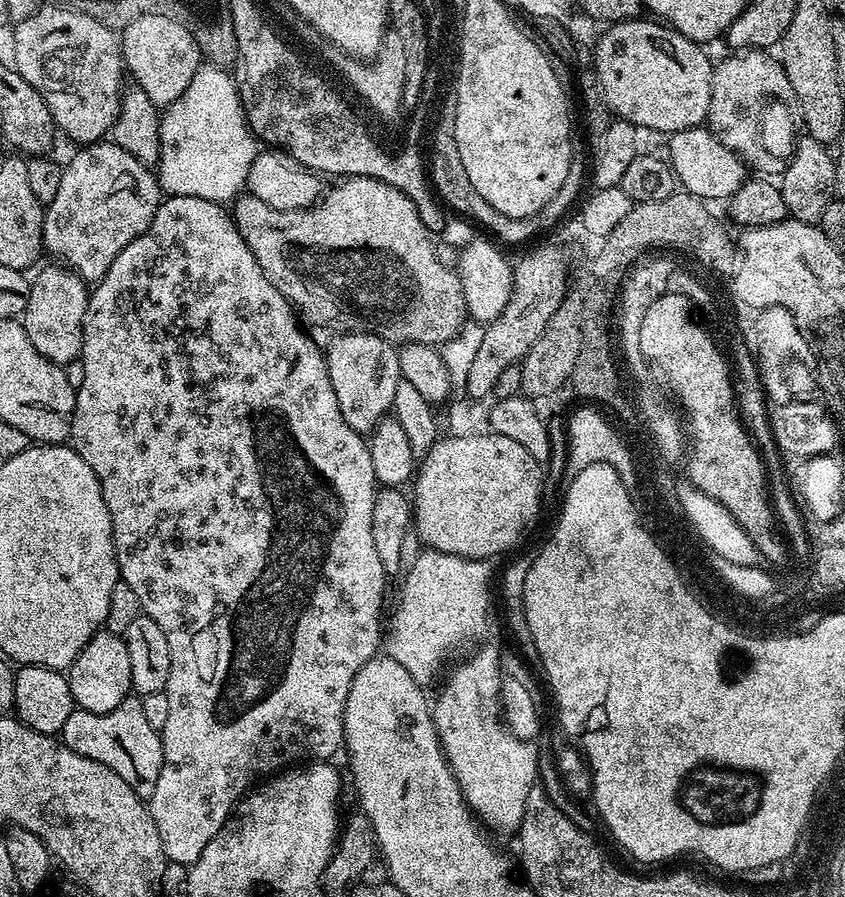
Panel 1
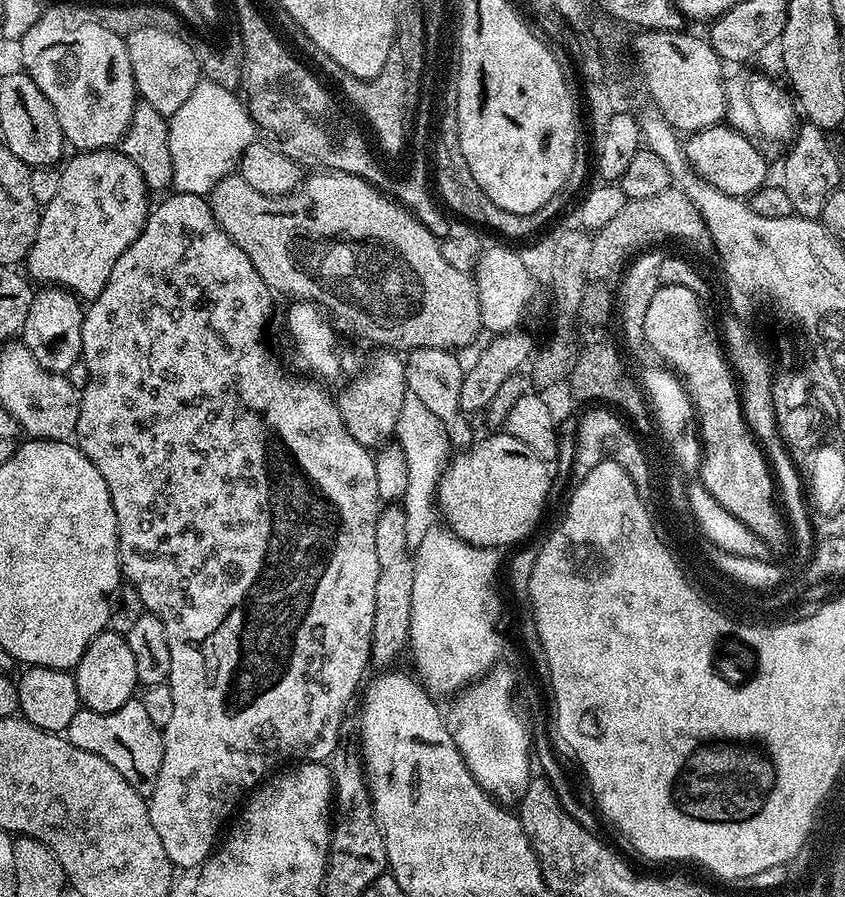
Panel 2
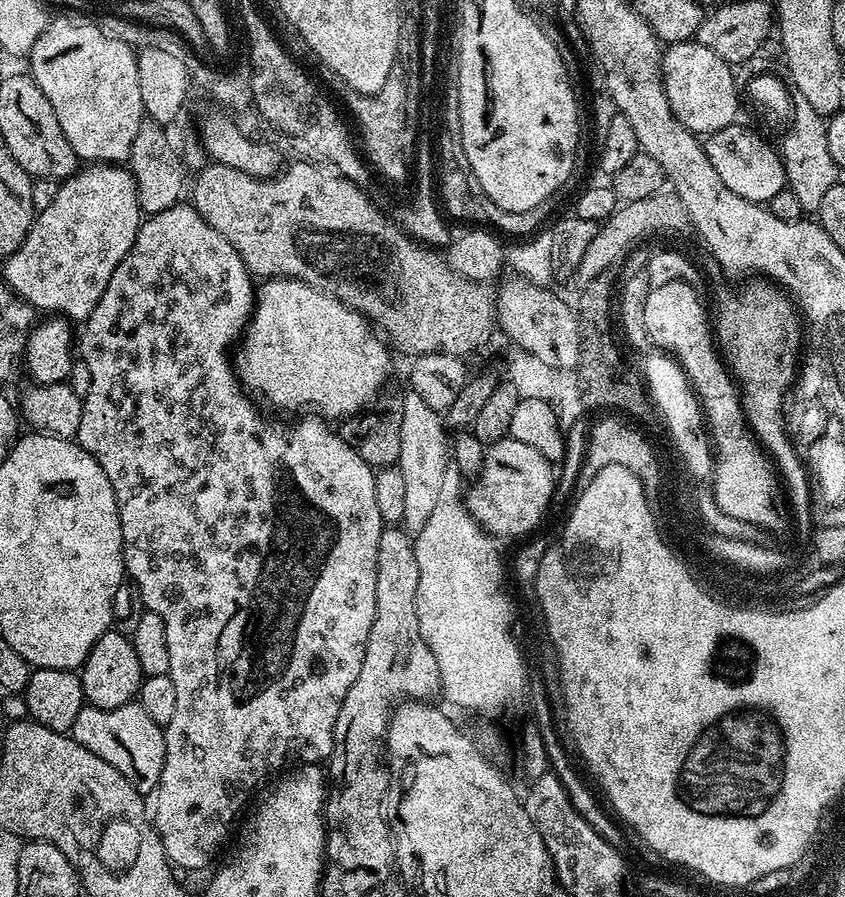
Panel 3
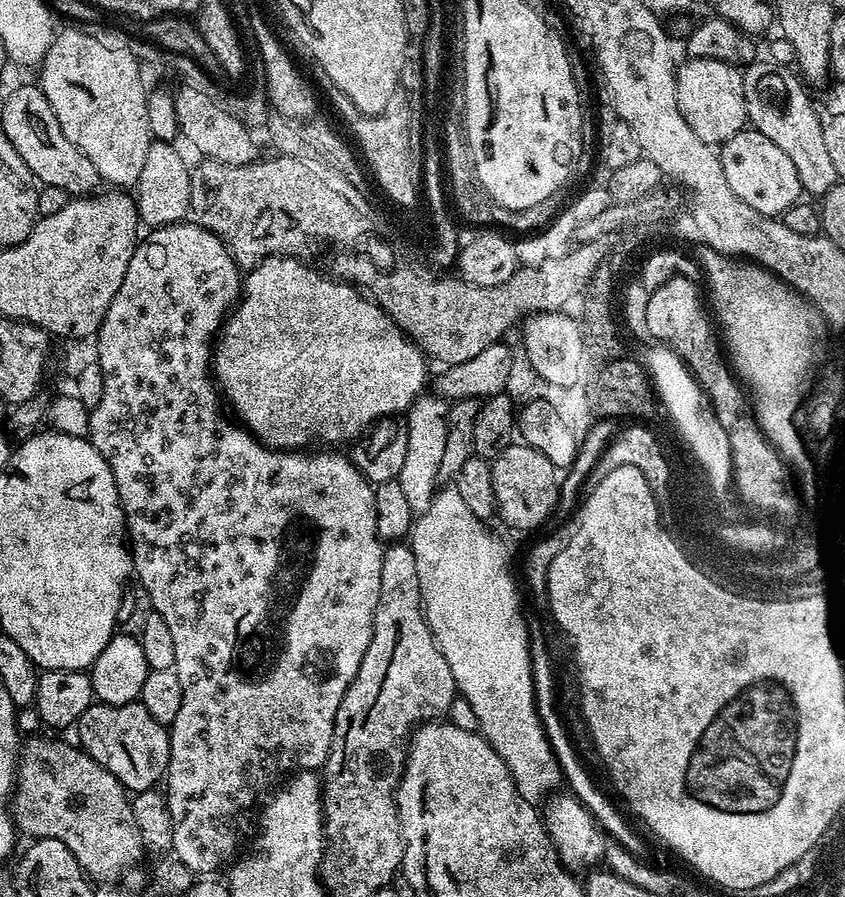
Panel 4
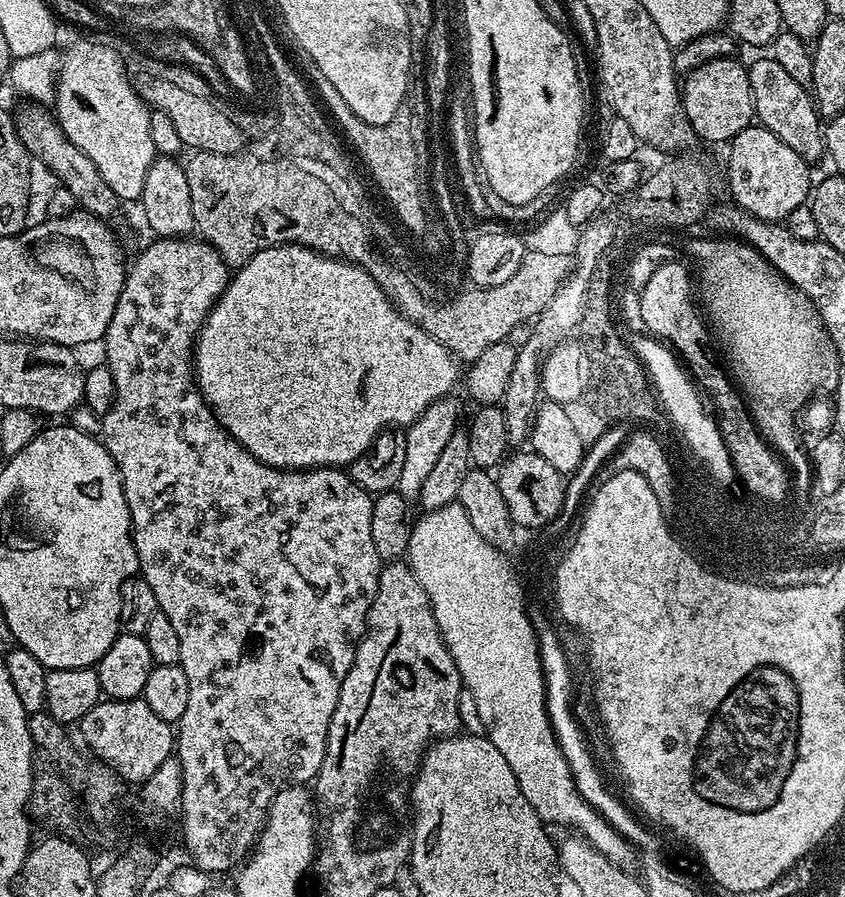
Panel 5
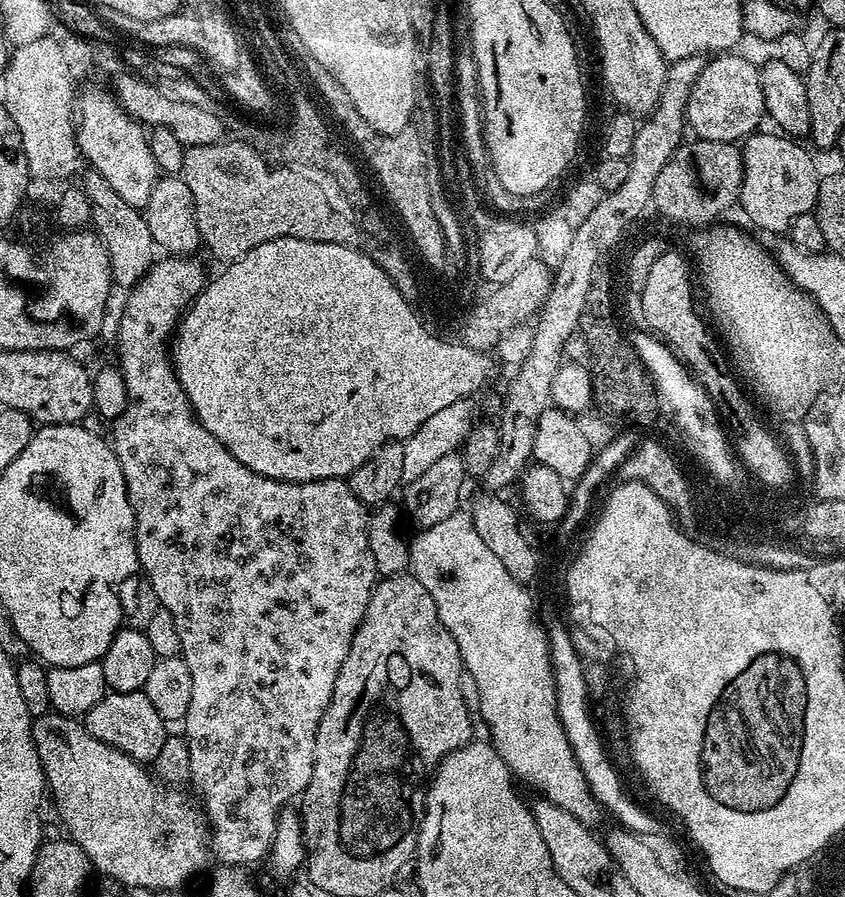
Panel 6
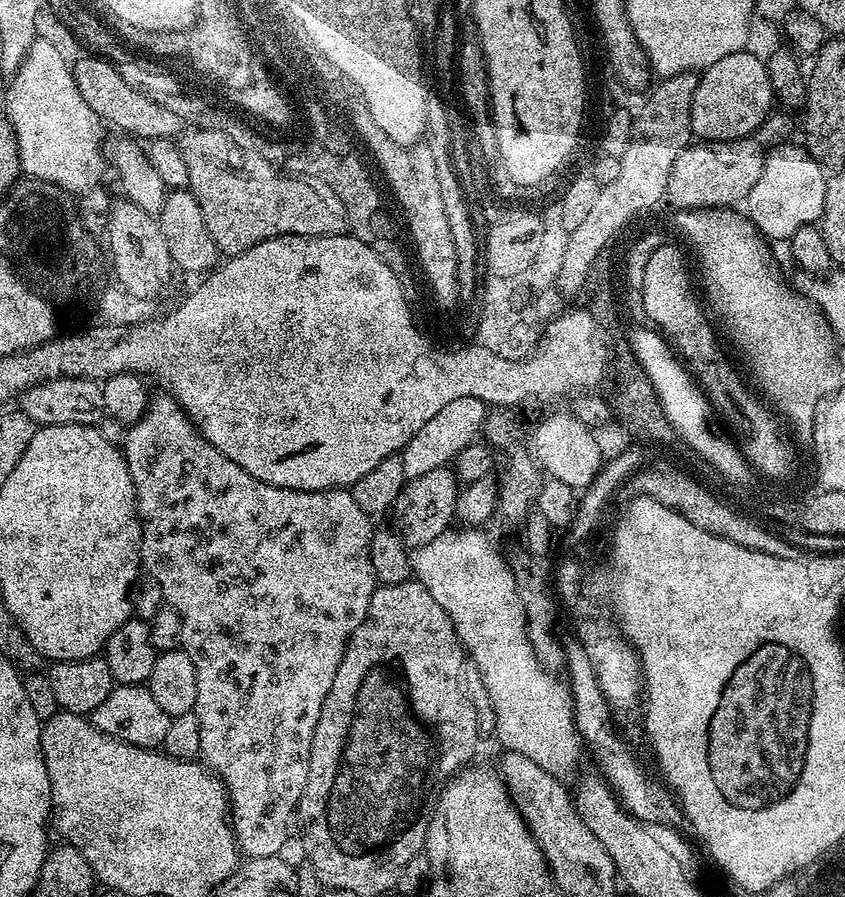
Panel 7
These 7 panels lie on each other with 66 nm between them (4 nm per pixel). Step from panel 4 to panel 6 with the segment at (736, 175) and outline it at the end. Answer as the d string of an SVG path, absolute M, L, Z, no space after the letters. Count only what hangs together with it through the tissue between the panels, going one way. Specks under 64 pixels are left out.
M757 130L743 141L744 177L742 178L738 204L741 209L744 207L749 222L757 224L762 231L784 234L794 222L794 218L799 218L802 214L815 209L821 173L816 172L816 164L812 161L811 154L800 145L803 143L797 142L793 137L785 136L776 130L764 131Z

